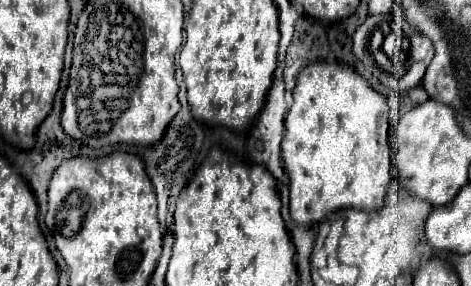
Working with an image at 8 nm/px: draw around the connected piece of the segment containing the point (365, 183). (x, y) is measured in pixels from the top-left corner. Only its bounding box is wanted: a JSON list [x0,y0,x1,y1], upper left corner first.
[282,62,390,224]

